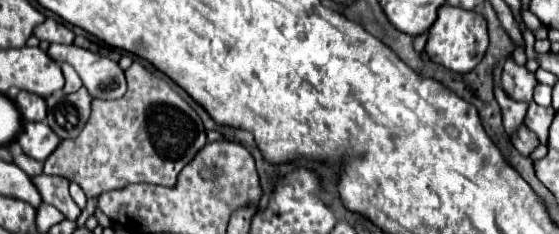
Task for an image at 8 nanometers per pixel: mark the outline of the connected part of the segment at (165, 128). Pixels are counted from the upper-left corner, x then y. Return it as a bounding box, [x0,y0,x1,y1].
[44,62,208,198]

